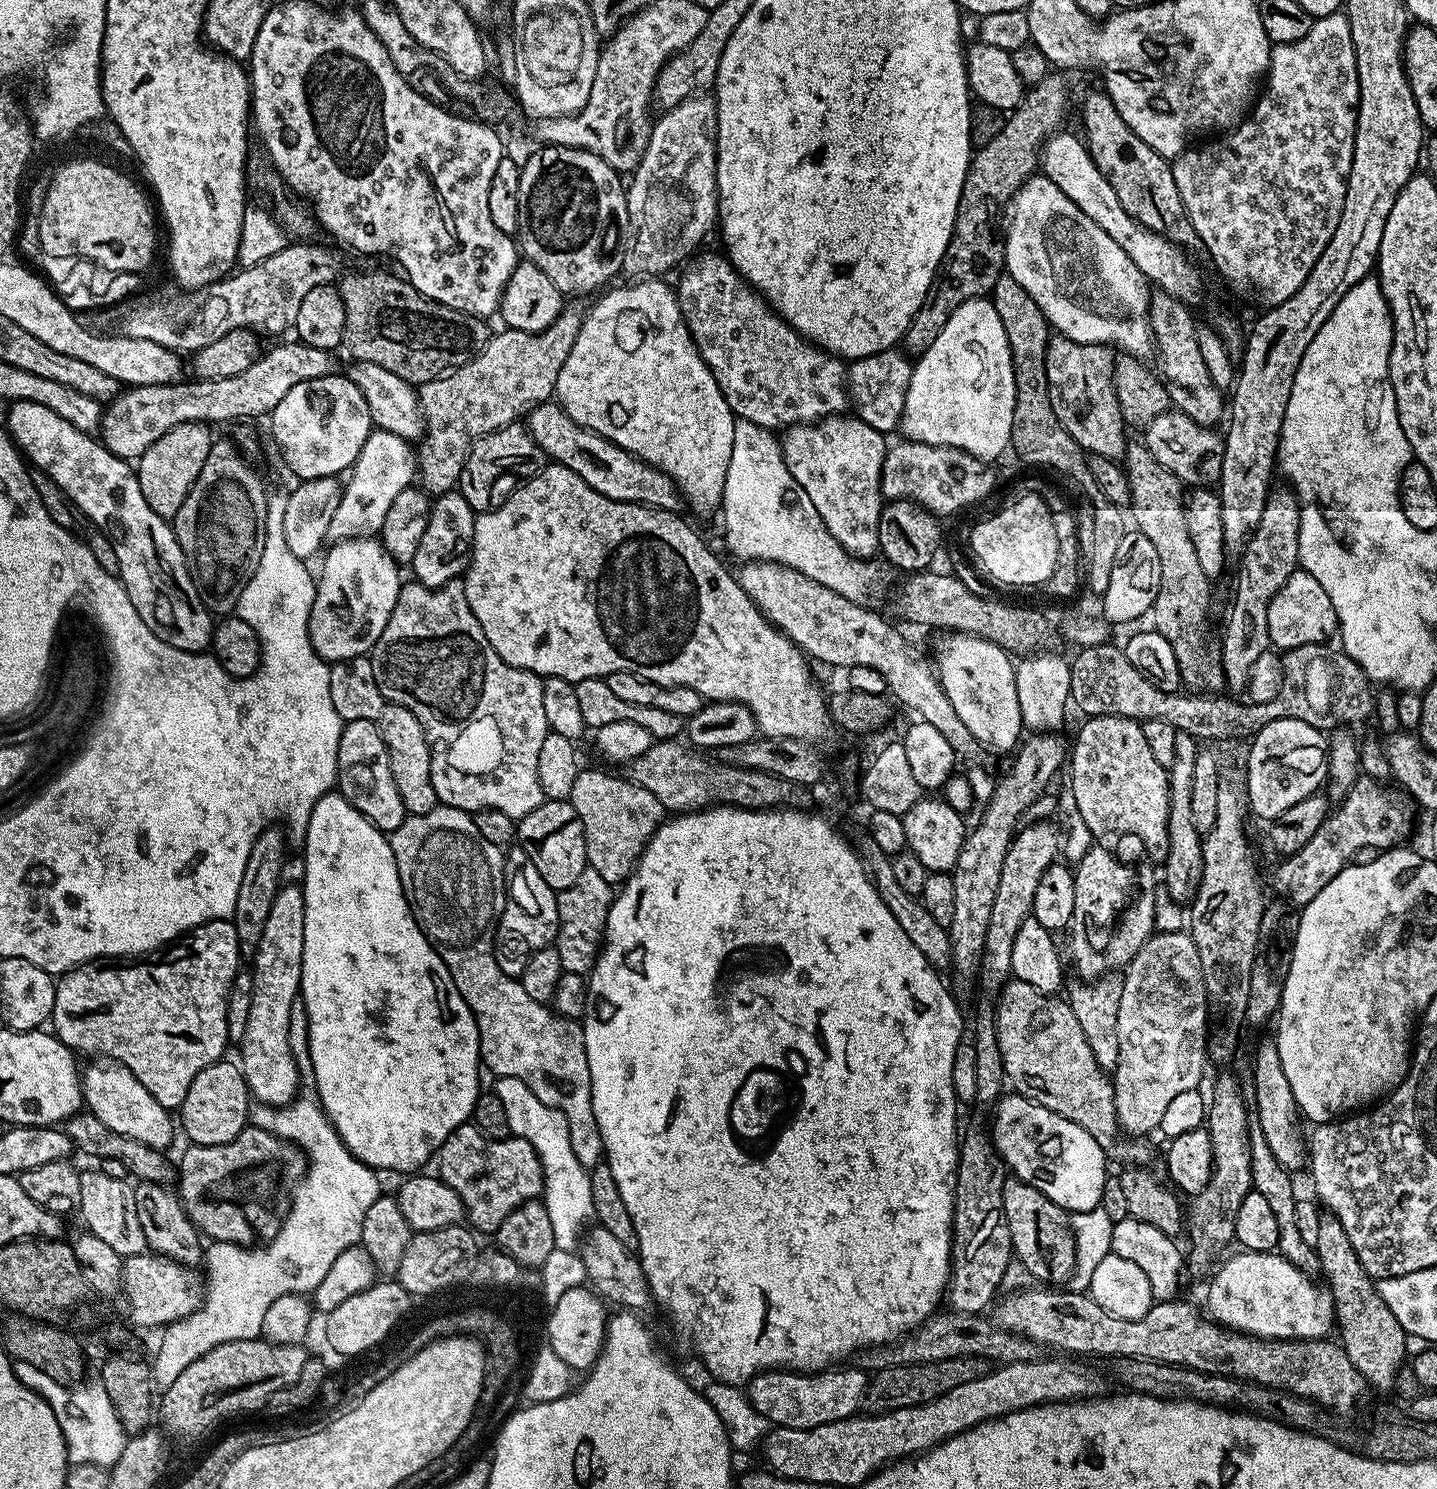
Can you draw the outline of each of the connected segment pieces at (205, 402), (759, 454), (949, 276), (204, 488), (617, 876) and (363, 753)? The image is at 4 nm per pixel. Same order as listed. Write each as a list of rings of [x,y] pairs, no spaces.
[[[301,342],[294,344],[280,344],[277,348],[272,348],[263,353],[250,367],[242,374],[222,378],[221,380],[197,379],[196,384],[155,384],[154,386],[142,386],[141,388],[132,386],[123,394],[115,397],[103,409],[102,412],[102,443],[108,451],[120,456],[123,460],[135,461],[146,449],[162,434],[174,430],[174,426],[179,424],[199,424],[201,422],[213,422],[212,420],[240,420],[243,416],[264,416],[267,417],[286,398],[286,394],[293,386],[298,386],[298,382],[310,382],[314,378],[333,375],[332,352],[327,352],[321,348],[306,345]]]
[[[737,419],[734,426],[734,450],[730,450],[730,466],[726,470],[724,487],[724,540],[728,548],[737,556],[737,561],[765,560],[771,564],[781,564],[784,568],[798,570],[814,582],[850,598],[850,602],[867,605],[884,588],[889,569],[879,568],[875,559],[855,559],[849,555],[839,542],[832,537],[814,508],[806,490],[794,480],[783,458],[781,441],[774,438],[769,429],[758,426],[749,420]]]
[[[1052,70],[1046,78],[1042,78],[1042,82],[1031,85],[1019,106],[1005,119],[1009,120],[1001,126],[1000,132],[994,133],[981,148],[979,145],[973,151],[966,178],[962,182],[958,214],[946,254],[918,314],[914,314],[910,326],[904,332],[902,344],[909,357],[919,358],[923,355],[933,345],[934,338],[941,333],[954,310],[971,299],[987,297],[994,282],[998,282],[1005,271],[1002,217],[1018,189],[1037,171],[1044,141],[1053,132],[1065,127],[1068,80],[1064,76],[1067,75]]]
[[[220,439],[213,443],[202,474],[198,474],[186,502],[170,520],[194,586],[213,614],[231,613],[241,603],[242,590],[250,587],[254,574],[265,563],[264,547],[268,544],[268,496],[264,484],[244,461],[245,453],[232,444]]]
[[[581,770],[574,781],[574,790],[568,795],[574,810],[578,810],[578,818],[582,818],[588,867],[598,870],[598,874],[614,886],[623,885],[632,875],[644,847],[666,819],[666,809],[650,790],[621,776]]]
[[[350,720],[344,724],[338,742],[336,782],[340,795],[381,832],[390,834],[402,826],[406,813],[398,786],[394,786],[394,774],[390,774],[390,758],[377,721]]]

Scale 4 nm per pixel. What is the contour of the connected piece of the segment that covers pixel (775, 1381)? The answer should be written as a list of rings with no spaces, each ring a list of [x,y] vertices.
[[[849,1366],[845,1372],[825,1370],[822,1372],[793,1372],[791,1370],[769,1370],[753,1376],[746,1384],[749,1403],[758,1414],[777,1428],[813,1428],[826,1426],[826,1422],[848,1420],[861,1411],[866,1400],[867,1371]]]

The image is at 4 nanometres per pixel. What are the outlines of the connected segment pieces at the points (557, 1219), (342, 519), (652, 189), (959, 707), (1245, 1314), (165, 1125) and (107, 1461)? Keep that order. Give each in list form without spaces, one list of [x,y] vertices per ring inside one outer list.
[[[509,1076],[495,1077],[494,1091],[498,1102],[506,1109],[506,1122],[509,1133],[522,1138],[530,1144],[538,1154],[538,1162],[542,1166],[544,1175],[544,1190],[542,1202],[549,1215],[551,1229],[554,1230],[556,1247],[566,1251],[573,1251],[581,1243],[580,1227],[587,1220],[593,1219],[592,1195],[590,1194],[589,1169],[578,1162],[574,1150],[570,1147],[570,1134],[566,1126],[566,1118],[556,1108],[546,1106],[546,1102],[538,1102],[526,1086],[518,1078]]]
[[[373,430],[351,466],[348,484],[346,480],[338,502],[338,510],[334,510],[334,518],[330,518],[328,540],[339,542],[375,537],[382,522],[386,522],[386,513],[394,498],[398,498],[402,490],[413,487],[417,476],[418,456],[413,445],[398,438],[398,434]]]
[[[697,94],[661,116],[664,117],[653,123],[642,162],[626,184],[626,228],[632,231],[632,237],[624,244],[622,268],[632,278],[660,278],[676,263],[687,261],[703,245],[700,243],[704,235],[711,228],[713,231],[718,220],[715,99]]]
[[[948,634],[944,637],[934,664],[946,698],[950,698],[950,706],[954,706],[954,714],[958,714],[966,730],[974,734],[977,745],[1011,753],[1021,743],[1020,732],[1024,728],[1015,689],[1013,657],[994,642],[978,636]]]
[[[1247,1250],[1237,1251],[1237,1256],[1232,1256],[1216,1272],[1216,1277],[1212,1280],[1212,1285],[1208,1288],[1208,1312],[1215,1323],[1223,1326],[1225,1329],[1234,1332],[1243,1332],[1245,1336],[1259,1336],[1262,1340],[1323,1340],[1329,1335],[1328,1331],[1334,1328],[1334,1305],[1332,1294],[1327,1287],[1315,1284],[1311,1280],[1309,1273],[1305,1269],[1294,1266],[1286,1257],[1276,1252],[1249,1252]]]
[[[96,1062],[82,1072],[82,1087],[84,1090],[84,1102],[87,1111],[94,1114],[94,1118],[99,1118],[102,1126],[110,1126],[110,1130],[118,1130],[118,1134],[126,1134],[126,1138],[138,1138],[151,1148],[167,1149],[167,1144],[172,1140],[172,1124],[174,1128],[174,1116],[169,1109],[158,1103],[126,1070],[124,1065],[115,1062]]]
[[[39,1370],[21,1371],[19,1377],[30,1390],[39,1392],[50,1406],[50,1410],[54,1410],[54,1418],[58,1418],[58,1426],[62,1426],[62,1434],[68,1444],[68,1458],[73,1465],[92,1463],[108,1470],[114,1462],[118,1462],[126,1435],[106,1390],[99,1382],[72,1388],[76,1386],[60,1384]]]

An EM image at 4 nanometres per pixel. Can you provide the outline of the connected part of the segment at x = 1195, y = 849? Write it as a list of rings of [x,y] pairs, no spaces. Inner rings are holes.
[[[1177,731],[1174,738],[1174,762],[1168,769],[1170,814],[1168,815],[1168,857],[1162,861],[1162,888],[1177,902],[1191,902],[1202,882],[1202,833],[1194,826],[1192,796],[1194,791],[1194,762],[1198,762],[1201,745],[1186,732]]]

